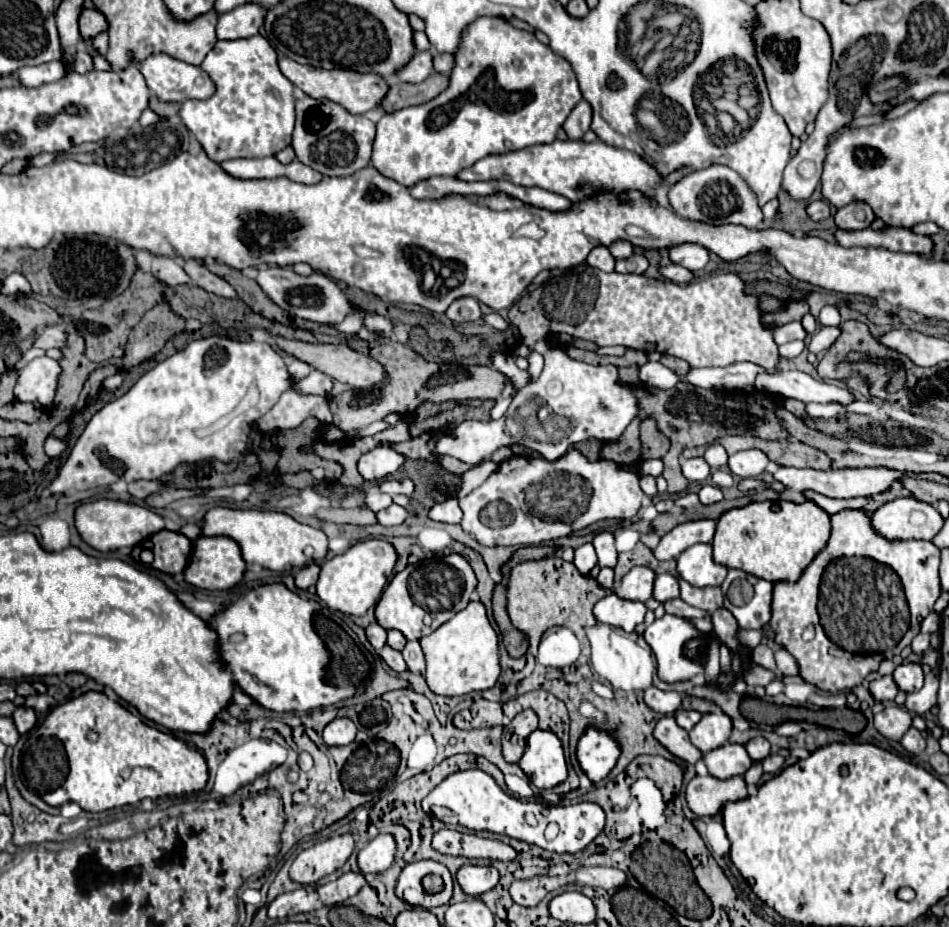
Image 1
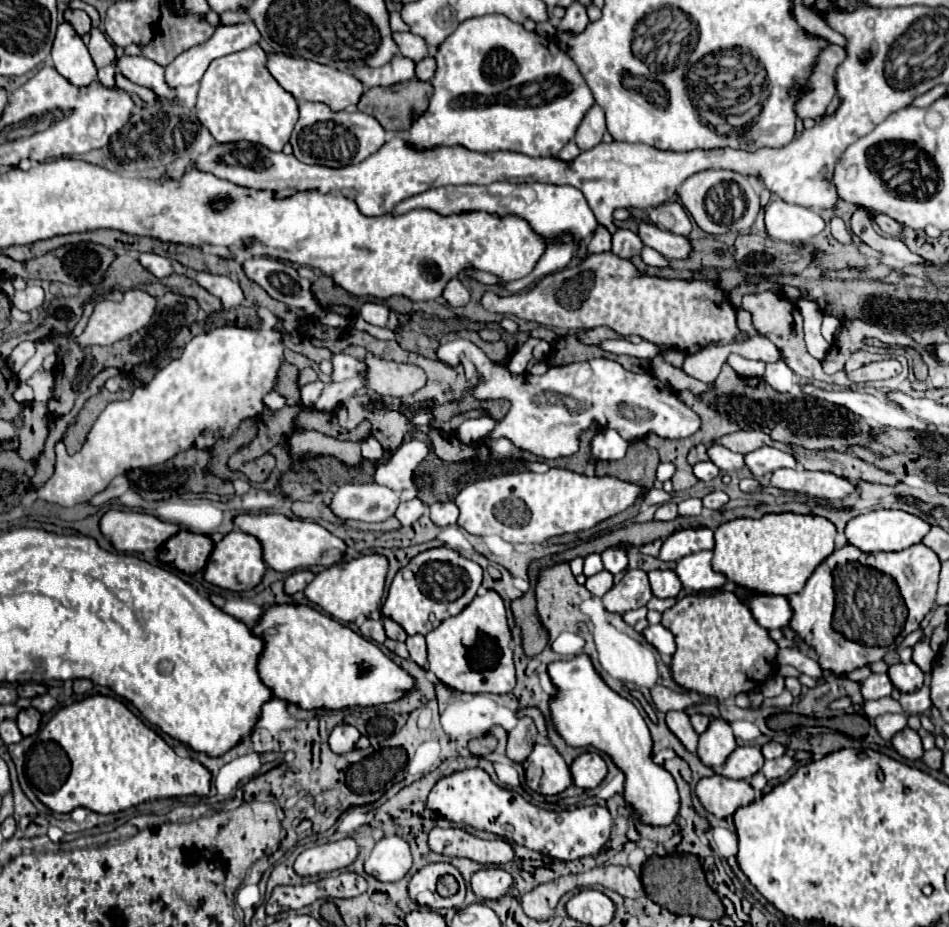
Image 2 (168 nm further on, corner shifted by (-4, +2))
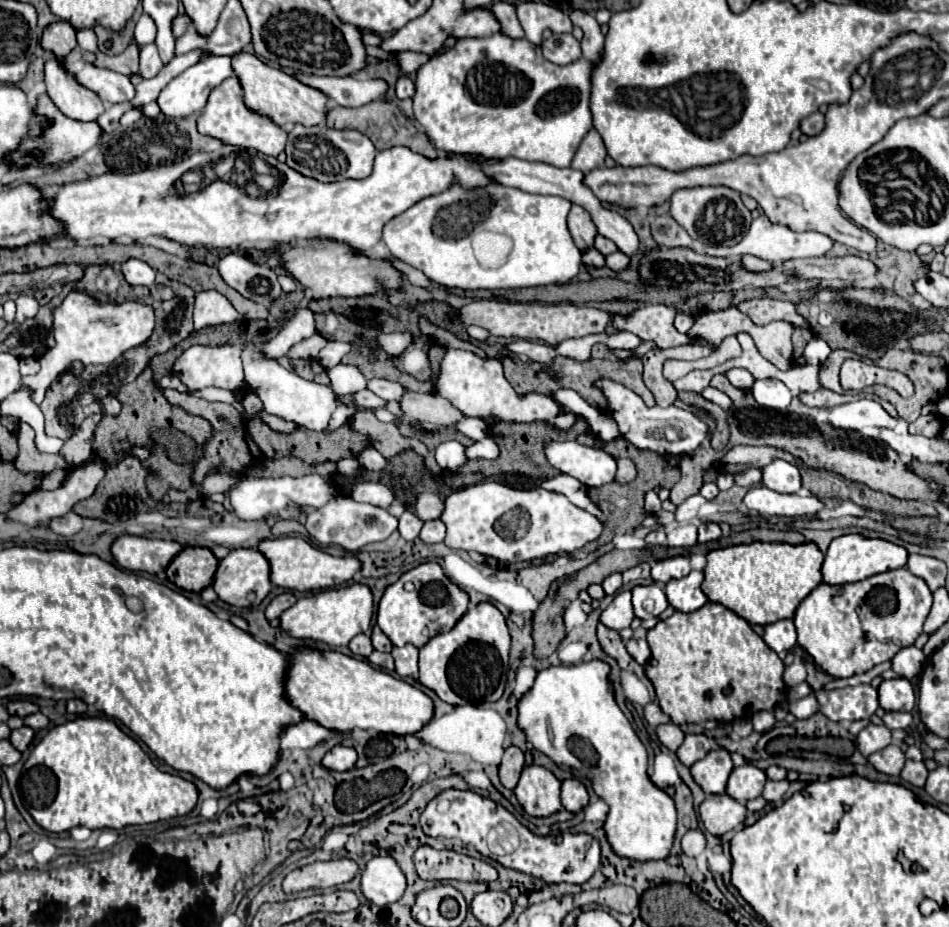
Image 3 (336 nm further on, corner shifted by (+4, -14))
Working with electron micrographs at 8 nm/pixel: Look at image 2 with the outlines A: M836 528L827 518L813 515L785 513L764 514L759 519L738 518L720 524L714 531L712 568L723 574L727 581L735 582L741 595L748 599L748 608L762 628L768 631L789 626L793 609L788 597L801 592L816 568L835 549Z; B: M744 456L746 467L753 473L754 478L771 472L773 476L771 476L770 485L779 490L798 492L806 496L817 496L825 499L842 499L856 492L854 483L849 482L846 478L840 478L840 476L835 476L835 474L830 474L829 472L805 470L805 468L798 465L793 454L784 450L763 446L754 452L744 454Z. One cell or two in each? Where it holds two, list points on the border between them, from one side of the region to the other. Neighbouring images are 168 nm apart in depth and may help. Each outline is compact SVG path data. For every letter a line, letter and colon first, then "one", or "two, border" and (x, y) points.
A: two, border (739, 587), (746, 587), (755, 593), (763, 593), (765, 595), (778, 594), (787, 597)
B: two, border (798, 467), (781, 467), (771, 472)

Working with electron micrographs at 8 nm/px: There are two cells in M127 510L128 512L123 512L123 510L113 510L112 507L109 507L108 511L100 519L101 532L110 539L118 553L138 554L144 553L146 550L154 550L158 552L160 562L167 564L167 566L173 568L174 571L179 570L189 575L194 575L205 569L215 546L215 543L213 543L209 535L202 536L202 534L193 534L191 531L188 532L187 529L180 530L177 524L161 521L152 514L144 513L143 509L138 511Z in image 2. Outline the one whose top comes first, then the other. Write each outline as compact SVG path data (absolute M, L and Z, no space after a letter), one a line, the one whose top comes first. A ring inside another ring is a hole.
M143 509L108 511L100 519L101 532L112 542L118 553L138 554L154 550L159 552L162 545L180 532L177 524L159 520Z
M182 529L162 545L158 555L160 562L167 564L174 571L194 575L205 569L214 546L215 543L209 535L193 534Z

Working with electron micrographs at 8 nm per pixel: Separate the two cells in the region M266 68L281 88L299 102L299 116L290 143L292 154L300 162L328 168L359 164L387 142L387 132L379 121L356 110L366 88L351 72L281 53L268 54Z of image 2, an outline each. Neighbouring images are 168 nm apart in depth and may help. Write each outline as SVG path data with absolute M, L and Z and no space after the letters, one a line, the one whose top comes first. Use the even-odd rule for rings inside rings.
M281 53L268 54L266 68L281 88L294 96L295 101L320 102L329 106L334 112L356 109L357 102L366 89L351 72L336 70L313 60L292 58Z
M300 101L298 120L293 127L290 143L294 156L304 164L317 164L328 168L340 168L359 164L372 156L385 142L387 132L374 116L356 109L334 112L320 102Z

